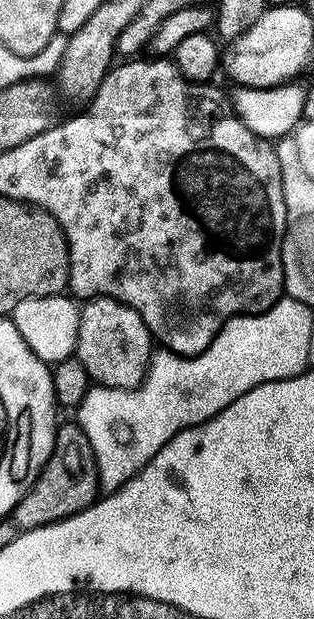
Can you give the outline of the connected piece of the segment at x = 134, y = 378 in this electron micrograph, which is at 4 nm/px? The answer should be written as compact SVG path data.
M97 296L88 299L80 307L75 356L96 385L105 388L136 388L147 376L147 368L151 365L151 344L153 337L145 322L141 322L141 314L120 300Z

